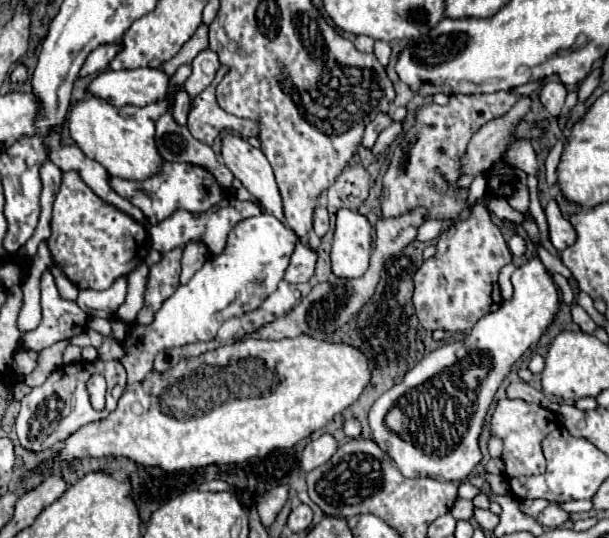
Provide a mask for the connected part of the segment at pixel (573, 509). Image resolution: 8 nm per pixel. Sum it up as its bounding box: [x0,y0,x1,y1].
[560,501,592,513]

